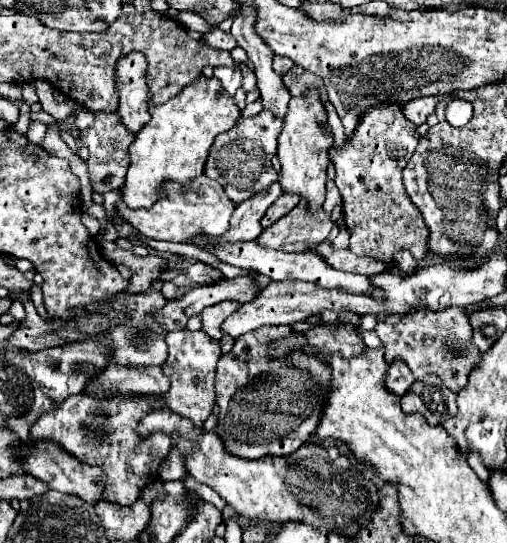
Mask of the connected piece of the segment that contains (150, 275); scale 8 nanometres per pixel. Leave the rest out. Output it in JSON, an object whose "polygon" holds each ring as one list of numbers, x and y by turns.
{"polygon":[[102,241,99,247,104,259,109,260,110,257,112,263,123,264,128,269,132,269,128,287,124,289,124,297,148,291,148,287,152,287,152,283,160,279,160,273,168,269,168,259,160,255,138,257,132,251,120,249,114,241]]}

